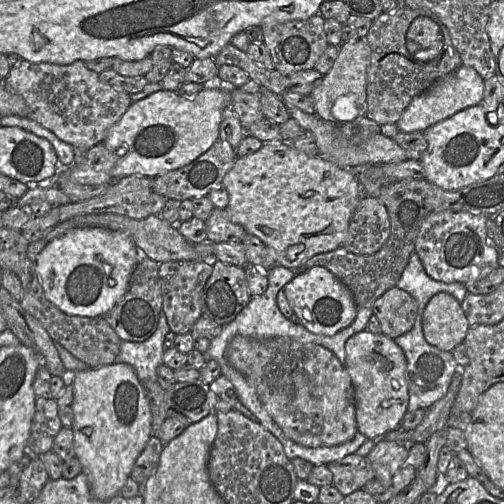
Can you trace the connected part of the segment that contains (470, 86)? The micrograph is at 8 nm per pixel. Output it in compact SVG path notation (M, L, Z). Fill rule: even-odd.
M462 65L454 72L438 79L427 91L415 97L396 125L400 132L424 132L434 124L443 121L468 107L479 105L484 96L484 79L477 71Z

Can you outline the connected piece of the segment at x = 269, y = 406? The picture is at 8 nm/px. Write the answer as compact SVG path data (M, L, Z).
M236 335L227 346L227 360L256 390L264 409L295 443L309 448L338 446L358 432L351 377L327 348L290 337L259 341Z

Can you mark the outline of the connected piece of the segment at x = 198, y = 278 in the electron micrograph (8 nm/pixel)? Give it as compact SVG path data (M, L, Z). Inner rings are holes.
M167 261L159 265L162 313L167 319L170 332L177 335L190 333L202 316L201 295L212 271L213 266L203 261Z

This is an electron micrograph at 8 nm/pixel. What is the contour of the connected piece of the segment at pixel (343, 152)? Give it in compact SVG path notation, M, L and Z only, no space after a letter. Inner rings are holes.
M288 108L290 115L305 130L312 133L316 139L319 156L329 160L343 169L349 169L366 164L399 163L407 160L406 152L392 139L378 134L360 145L352 144L341 132L338 124L320 118L316 113L307 114L296 108Z

